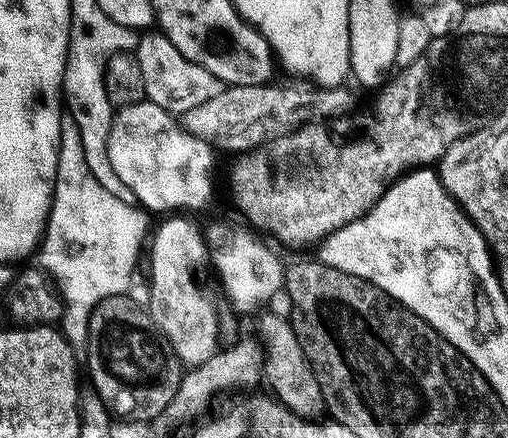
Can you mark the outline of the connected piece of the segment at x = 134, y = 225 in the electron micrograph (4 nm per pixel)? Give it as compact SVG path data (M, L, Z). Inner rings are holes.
M64 115L61 119L59 136L55 198L51 201L47 231L41 242L41 254L43 253L41 269L53 282L61 298L64 318L69 319L77 312L80 318L86 321L91 317L92 311L105 299L128 292L127 288L135 277L135 268L139 265L139 252L142 249L144 252L145 242L149 237L146 216L148 214L138 204L117 199L117 195L109 195L109 191L105 191L101 183L97 183L93 171L89 171L89 163L85 161L85 151L81 145L77 123L69 115Z

